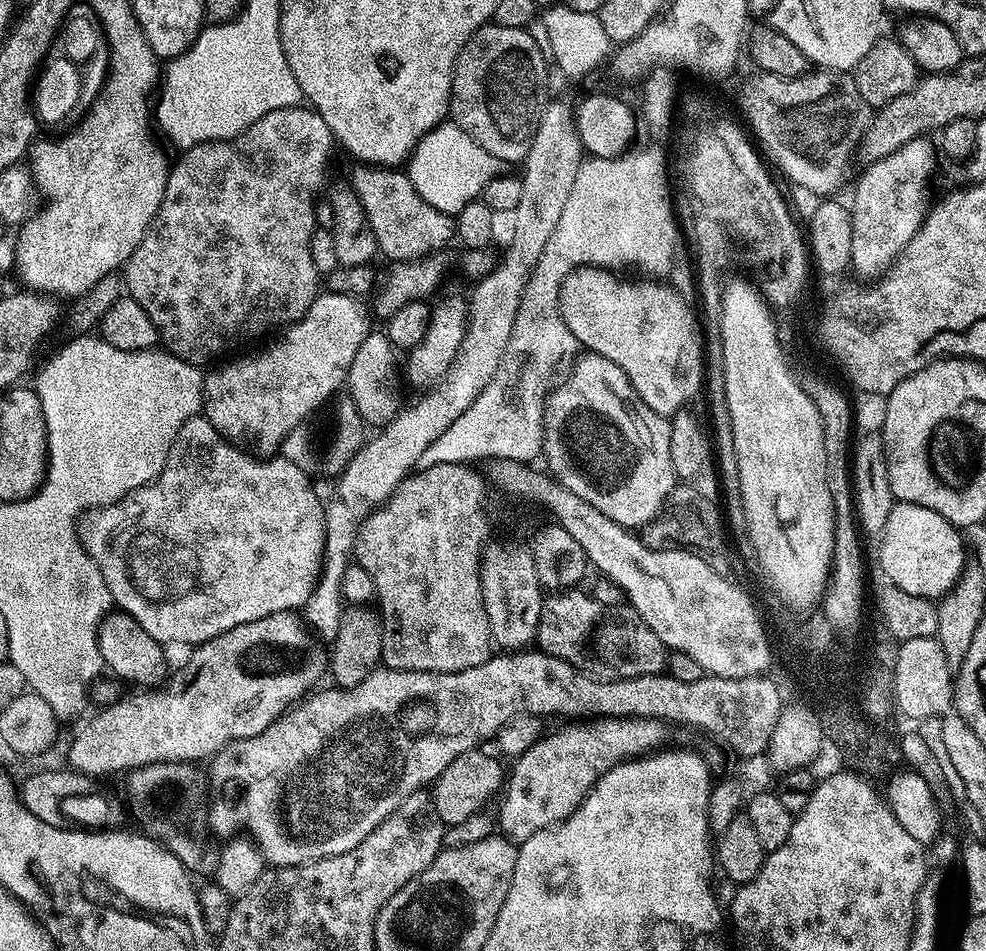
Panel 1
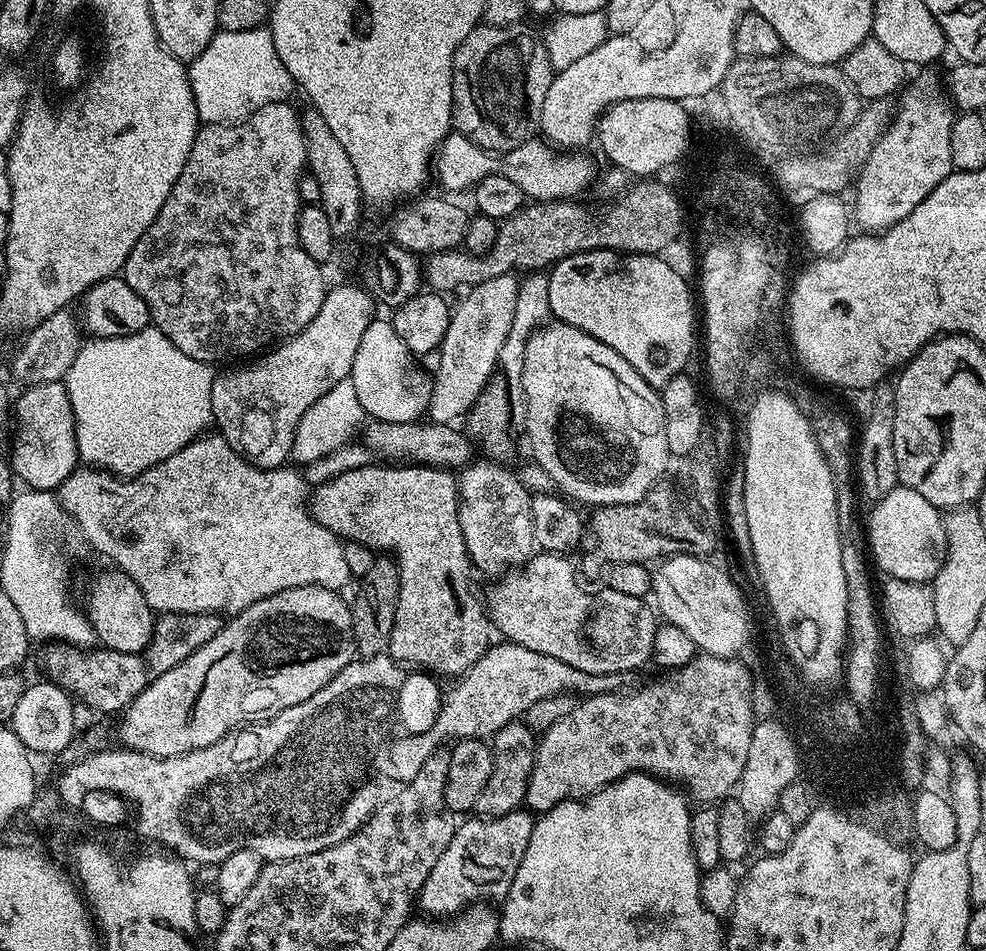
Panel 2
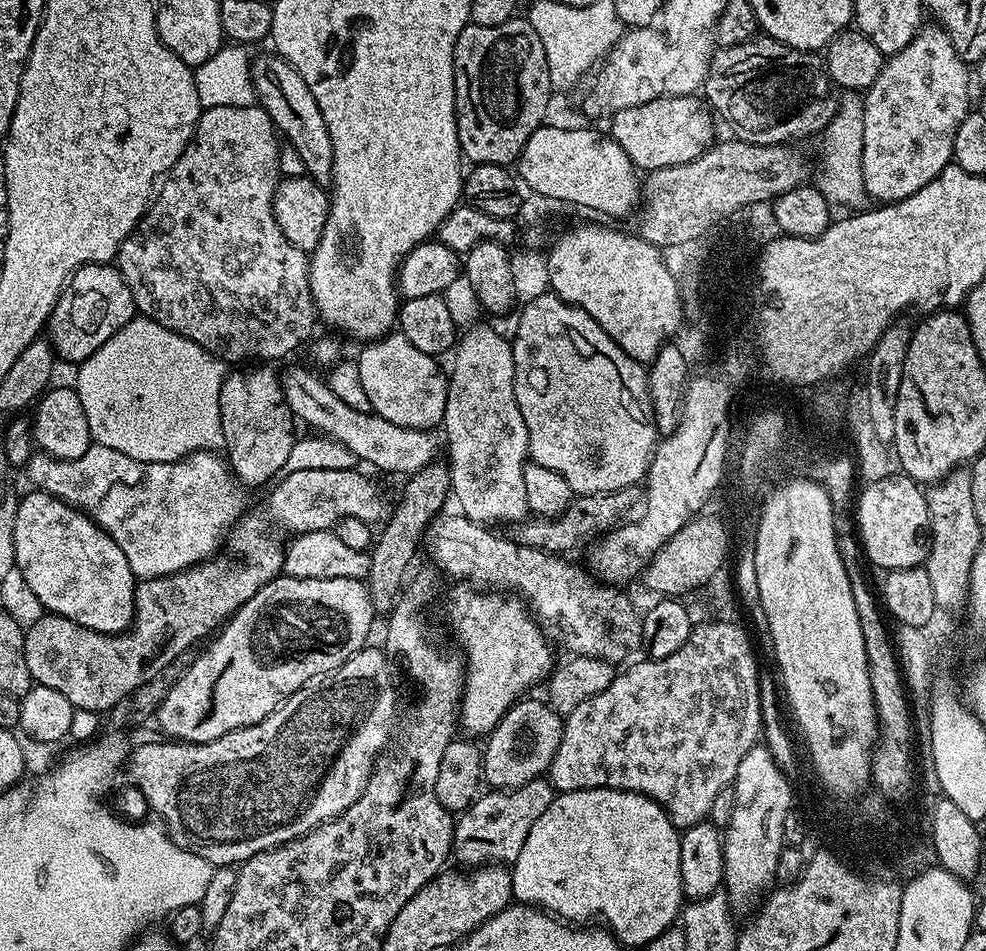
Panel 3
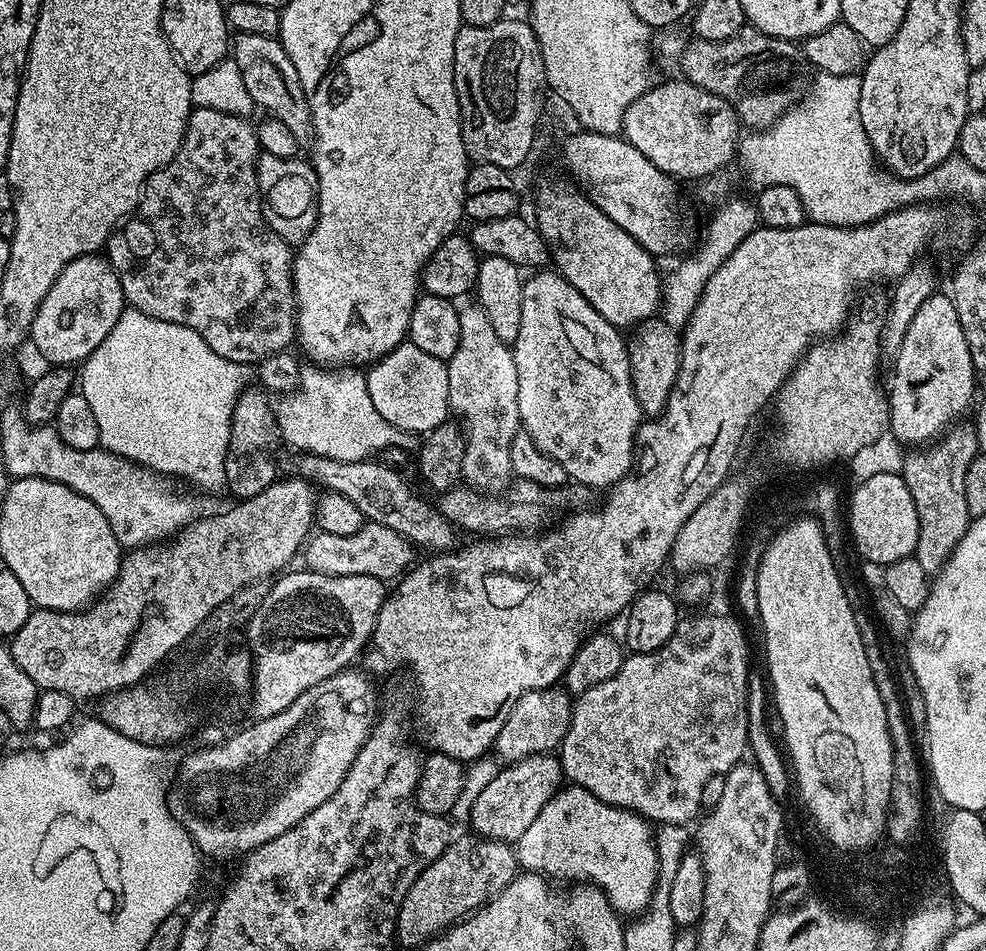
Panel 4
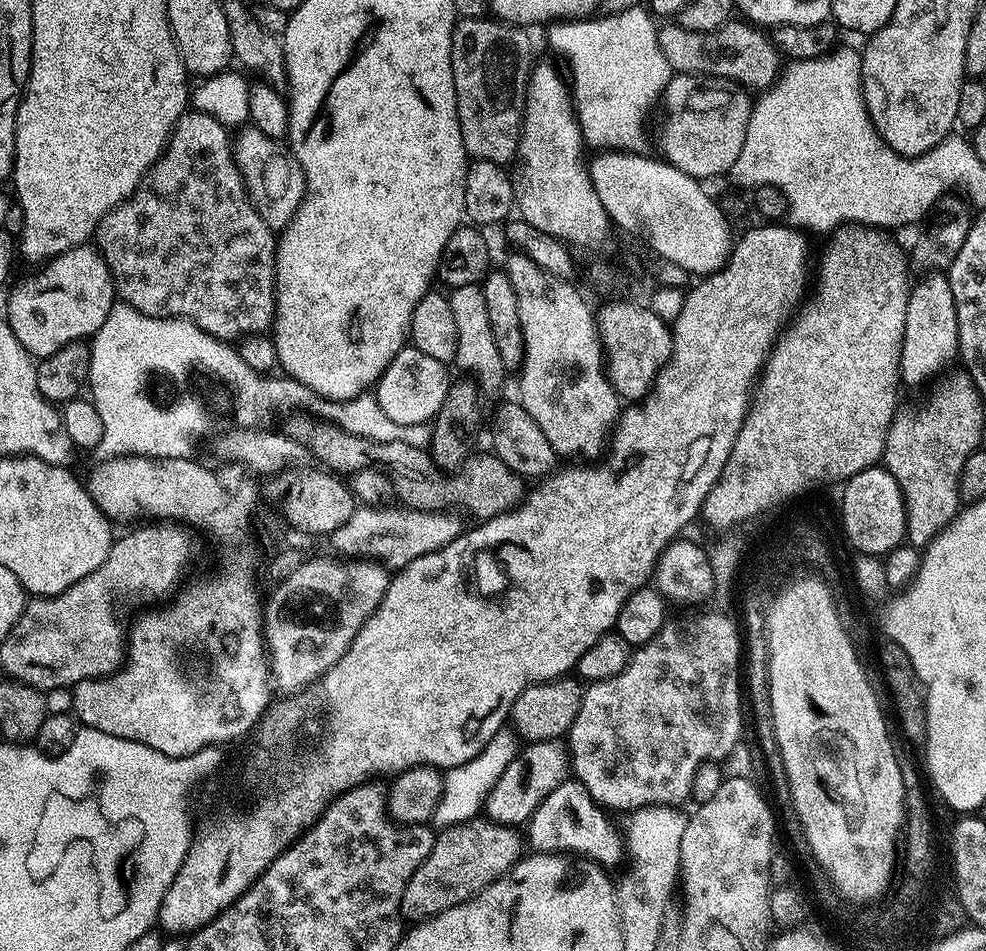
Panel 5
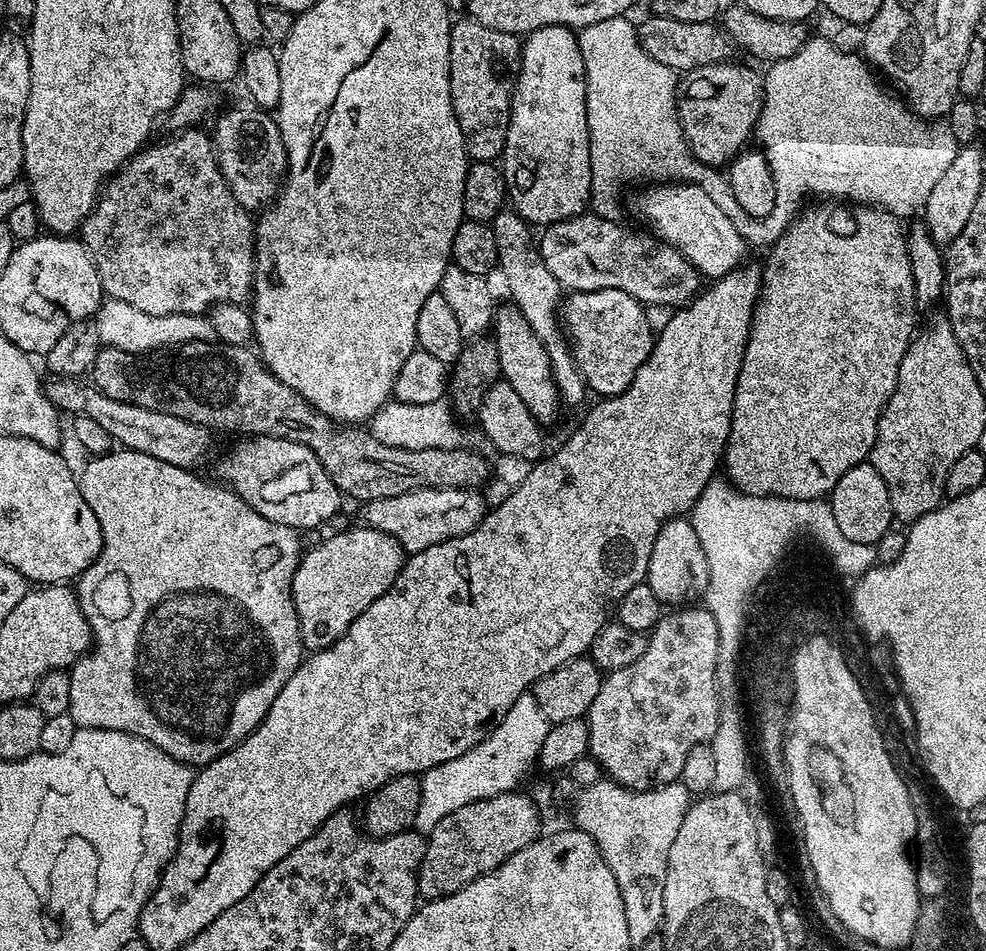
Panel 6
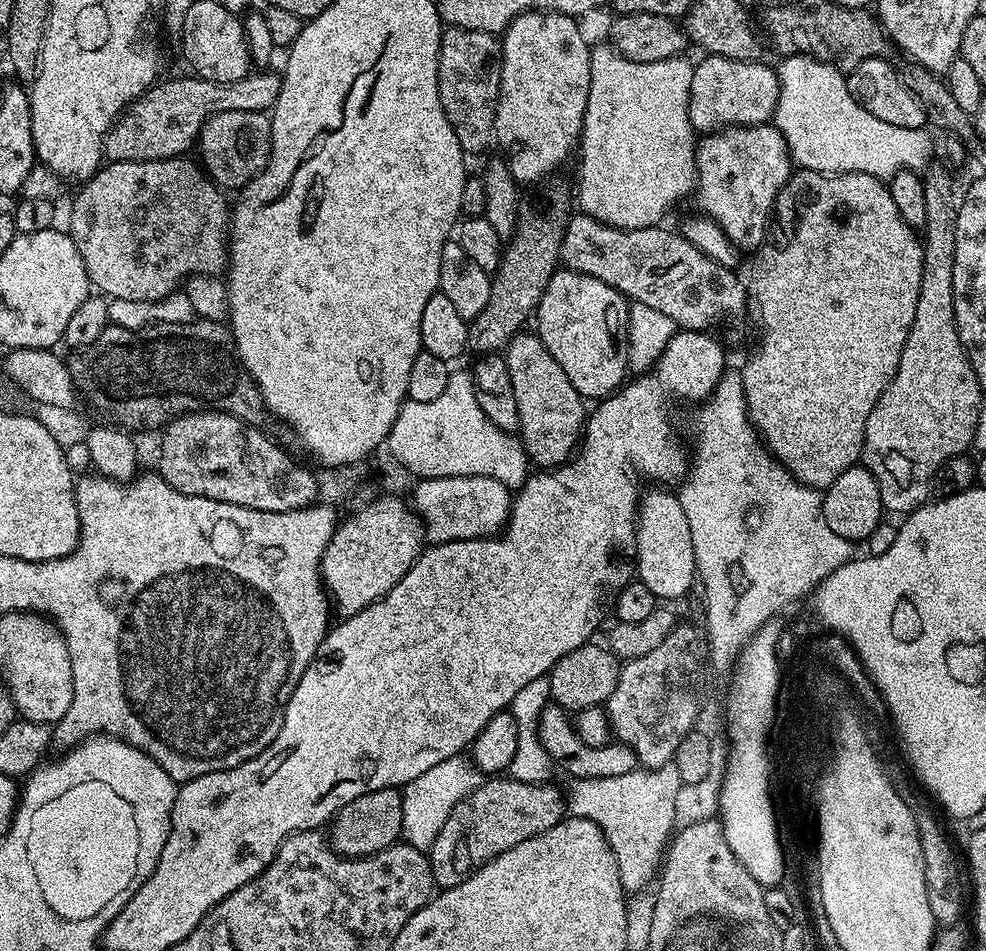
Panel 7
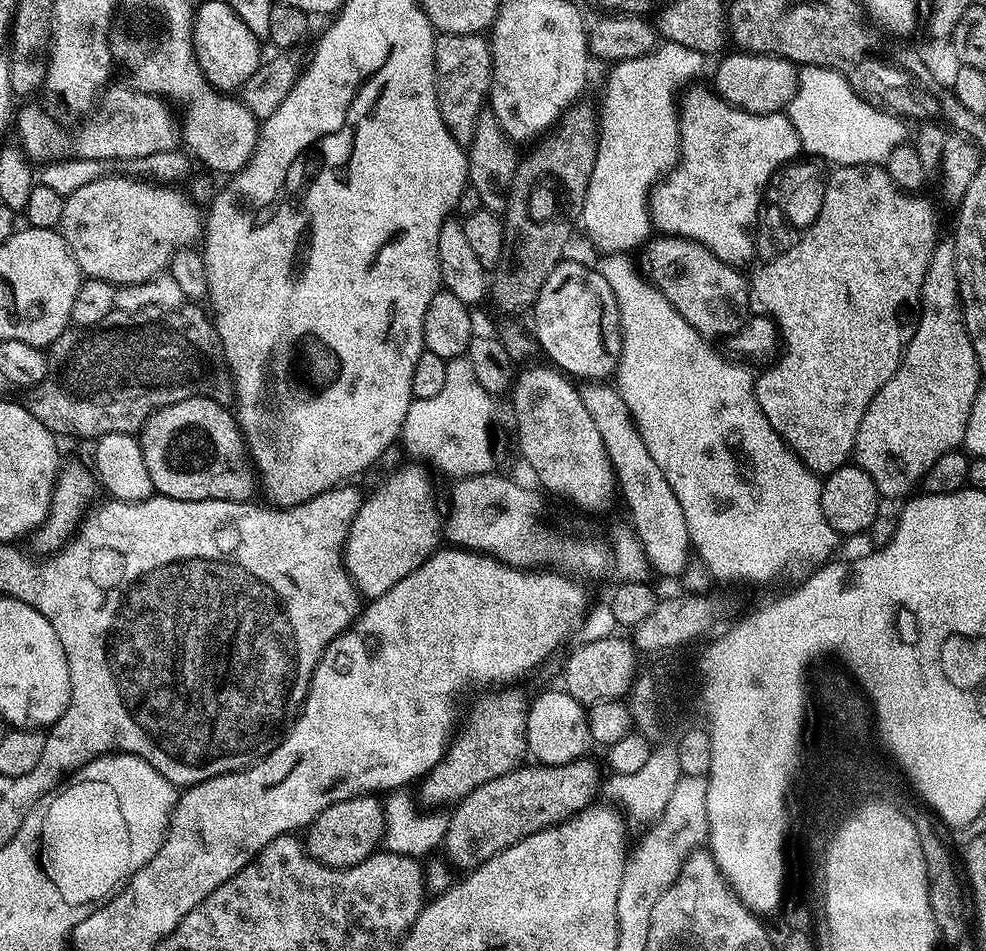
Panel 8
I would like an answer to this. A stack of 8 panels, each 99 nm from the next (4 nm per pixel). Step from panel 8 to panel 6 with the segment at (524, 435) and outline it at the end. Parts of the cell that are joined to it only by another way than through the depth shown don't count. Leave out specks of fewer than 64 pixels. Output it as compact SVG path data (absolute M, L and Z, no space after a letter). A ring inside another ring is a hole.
M511 302L501 303L497 307L496 315L492 317L491 335L498 346L498 362L500 375L510 386L514 386L518 398L526 402L526 410L534 414L534 418L542 426L552 424L560 416L562 399L552 377L551 362L547 356L546 346L539 340L538 334L530 330L530 322L518 310L518 306Z

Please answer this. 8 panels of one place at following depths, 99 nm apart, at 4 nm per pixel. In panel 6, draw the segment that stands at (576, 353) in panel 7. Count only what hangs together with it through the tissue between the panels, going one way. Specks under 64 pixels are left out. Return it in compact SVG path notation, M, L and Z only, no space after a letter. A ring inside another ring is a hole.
M590 290L573 292L562 304L562 328L571 347L572 358L580 371L589 393L597 392L597 397L622 396L631 388L634 378L640 373L642 362L652 353L654 347L654 329L646 322L645 305L630 298L622 290Z

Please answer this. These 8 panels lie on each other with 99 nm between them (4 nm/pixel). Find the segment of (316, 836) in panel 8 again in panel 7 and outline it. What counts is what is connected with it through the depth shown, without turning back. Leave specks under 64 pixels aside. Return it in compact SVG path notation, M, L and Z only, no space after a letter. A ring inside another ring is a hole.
M396 786L374 788L362 793L361 796L354 796L348 804L342 804L337 807L331 817L331 824L332 829L327 829L326 839L332 845L332 849L340 856L359 858L362 856L373 856L375 852L386 850L401 839L404 831L404 797L401 789Z

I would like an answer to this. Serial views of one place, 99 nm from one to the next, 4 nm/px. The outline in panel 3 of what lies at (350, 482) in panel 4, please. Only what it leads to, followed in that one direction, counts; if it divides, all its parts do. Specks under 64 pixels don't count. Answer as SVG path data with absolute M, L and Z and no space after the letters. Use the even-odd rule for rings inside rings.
M437 514L432 517L432 523L426 529L422 541L423 551L426 550L432 555L433 562L440 564L442 571L457 576L455 578L457 581L471 582L484 590L497 588L495 591L500 594L517 592L518 595L525 596L529 604L527 607L530 609L531 615L538 621L539 627L548 634L556 632L557 638L569 648L572 656L593 656L609 660L613 666L620 666L629 659L627 656L635 648L637 650L641 647L641 617L638 612L636 616L631 602L616 589L619 587L600 586L604 588L595 588L591 580L593 577L587 571L584 573L578 565L571 564L563 555L522 546L509 537L507 540L504 536L495 536L492 533L494 531L489 530L485 525L468 520L463 514L444 515Z

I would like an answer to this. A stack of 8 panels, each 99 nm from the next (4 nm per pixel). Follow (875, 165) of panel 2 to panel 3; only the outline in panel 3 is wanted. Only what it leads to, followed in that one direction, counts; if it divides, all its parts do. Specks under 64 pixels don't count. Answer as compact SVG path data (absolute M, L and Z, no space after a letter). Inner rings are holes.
M925 23L916 37L911 40L902 50L898 50L892 56L887 57L881 66L881 72L875 78L862 96L864 106L864 145L862 146L862 174L864 175L864 190L869 197L872 196L876 202L895 202L904 200L910 194L922 190L922 186L929 184L932 179L944 169L947 164L953 163L952 147L954 146L954 134L970 111L968 105L968 76L970 80L970 68L965 64L964 59L954 50L954 42L950 42L948 32L940 27L939 23Z

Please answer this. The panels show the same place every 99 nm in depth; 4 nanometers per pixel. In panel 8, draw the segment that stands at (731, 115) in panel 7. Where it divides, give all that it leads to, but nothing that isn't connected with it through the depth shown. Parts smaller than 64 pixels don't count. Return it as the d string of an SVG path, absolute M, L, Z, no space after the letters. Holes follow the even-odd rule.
M739 50L733 51L733 56L728 56L716 68L715 91L724 100L736 108L741 108L750 114L770 114L771 112L784 112L795 98L797 89L797 65L791 60L785 60L783 56L753 56Z

